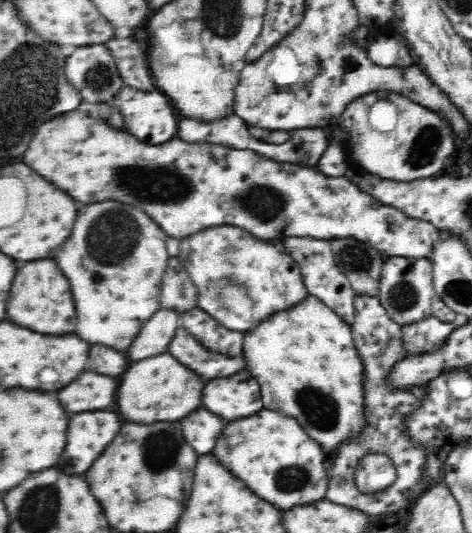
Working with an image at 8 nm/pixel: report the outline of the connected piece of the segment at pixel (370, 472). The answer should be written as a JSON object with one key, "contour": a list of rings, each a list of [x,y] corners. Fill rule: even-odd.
{"contour":[[[364,456],[356,468],[356,486],[362,492],[378,492],[396,479],[395,467],[387,456]]]}

